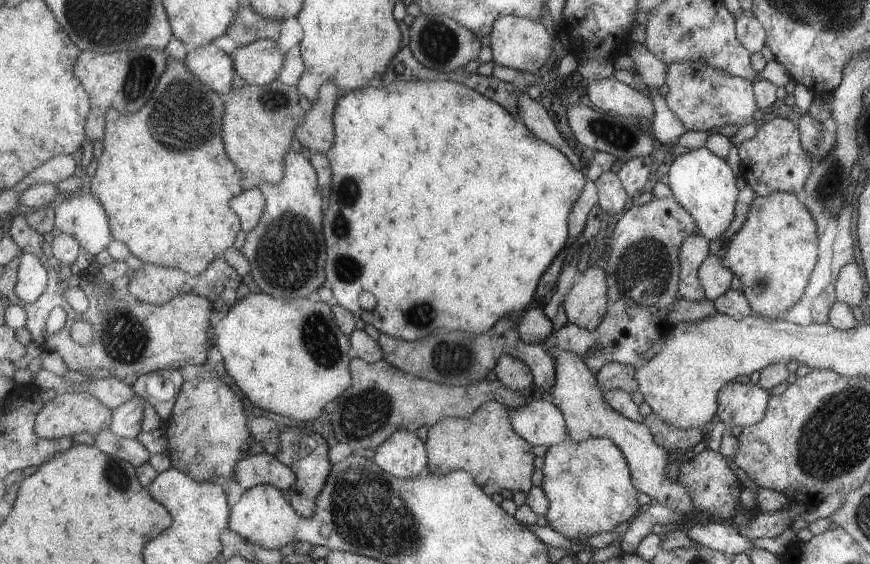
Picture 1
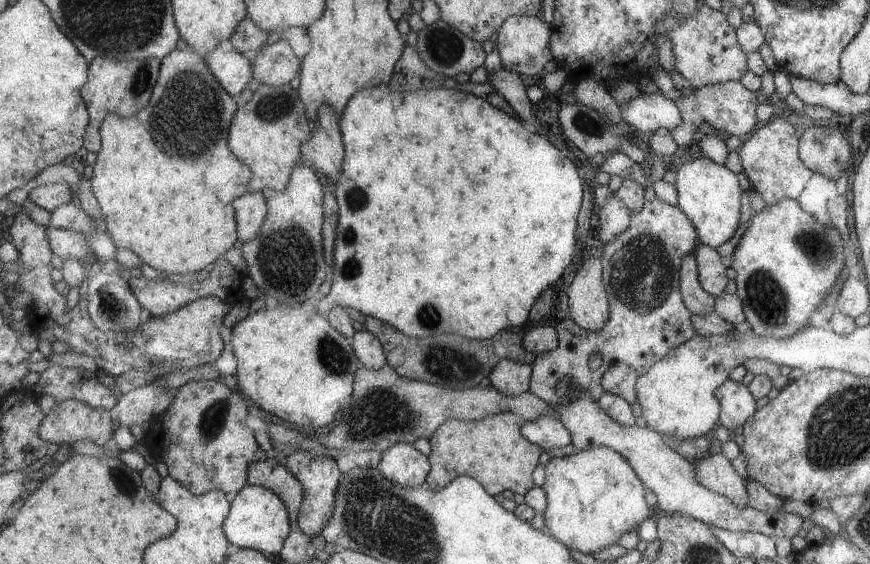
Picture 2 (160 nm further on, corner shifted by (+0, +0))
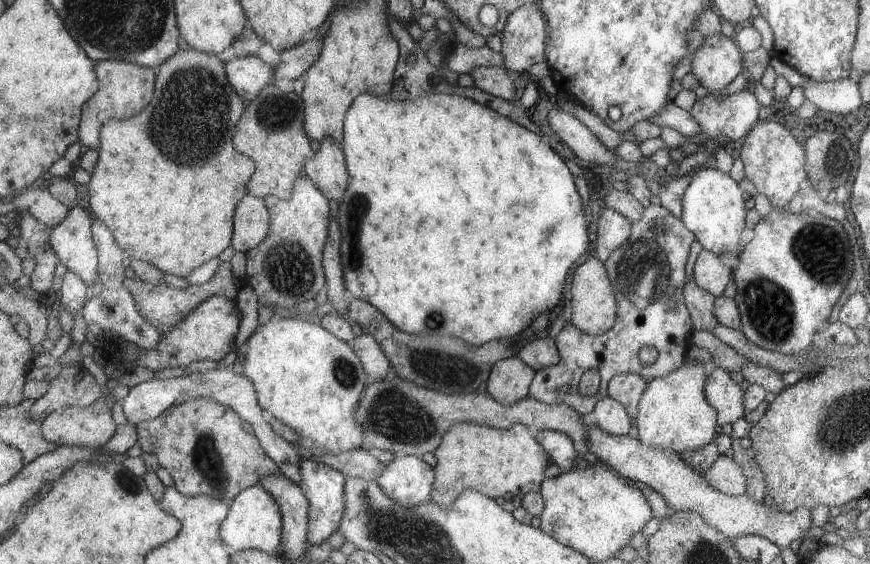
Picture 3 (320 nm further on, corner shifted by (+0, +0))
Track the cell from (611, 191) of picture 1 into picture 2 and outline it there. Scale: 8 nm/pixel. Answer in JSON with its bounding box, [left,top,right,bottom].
[594,196,629,245]

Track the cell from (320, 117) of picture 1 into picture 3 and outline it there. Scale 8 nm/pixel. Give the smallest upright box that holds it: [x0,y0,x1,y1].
[304,136,349,202]

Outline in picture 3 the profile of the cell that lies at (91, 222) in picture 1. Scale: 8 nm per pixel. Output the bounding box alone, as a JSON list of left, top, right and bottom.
[13,189,71,227]

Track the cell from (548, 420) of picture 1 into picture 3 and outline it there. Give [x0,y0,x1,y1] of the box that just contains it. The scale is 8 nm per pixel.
[532,429,578,471]

